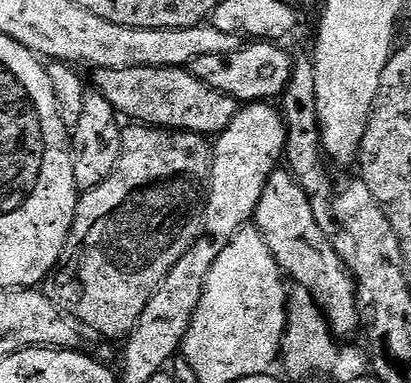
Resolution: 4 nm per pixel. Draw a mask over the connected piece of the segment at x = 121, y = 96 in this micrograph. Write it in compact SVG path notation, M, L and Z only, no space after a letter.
M99 67L93 75L93 86L114 106L119 116L126 118L127 115L135 124L149 125L154 129L181 129L190 131L194 135L217 137L236 117L240 106L238 100L212 90L191 71L180 67L125 67L124 69Z

